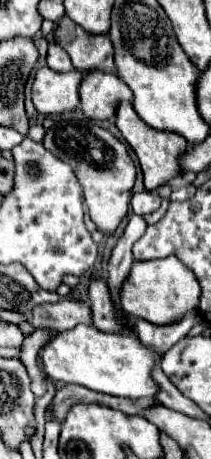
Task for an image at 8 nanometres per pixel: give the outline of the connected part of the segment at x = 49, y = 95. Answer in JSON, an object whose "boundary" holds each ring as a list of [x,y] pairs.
{"boundary":[[[50,68],[38,70],[32,86],[32,102],[36,110],[40,114],[52,116],[78,108],[80,82],[82,74],[78,70],[70,72],[54,72]]]}

